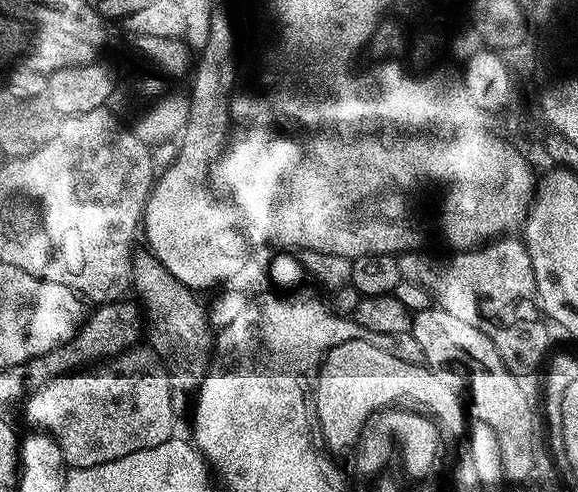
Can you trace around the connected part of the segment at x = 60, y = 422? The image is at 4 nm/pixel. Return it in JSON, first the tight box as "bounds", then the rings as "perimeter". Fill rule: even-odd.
{"bounds":[20,344,176,470],"perimeter":[[[139,344],[93,368],[66,374],[44,384],[39,390],[33,390],[21,403],[20,411],[30,428],[51,434],[56,444],[60,444],[60,452],[67,467],[87,470],[112,460],[120,460],[120,456],[132,456],[132,452],[144,452],[144,448],[156,448],[156,444],[164,444],[169,438],[175,437],[176,417],[172,410],[174,390],[172,375],[158,353]]]}

